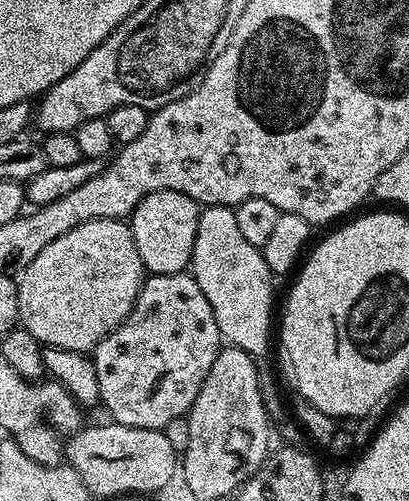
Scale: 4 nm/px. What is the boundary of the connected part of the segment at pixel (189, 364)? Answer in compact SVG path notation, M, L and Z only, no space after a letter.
M182 271L168 275L148 274L125 321L108 333L91 355L97 369L97 385L101 388L100 404L107 406L110 418L123 426L163 431L169 421L182 419L190 412L220 350L221 336L213 307L193 275Z

